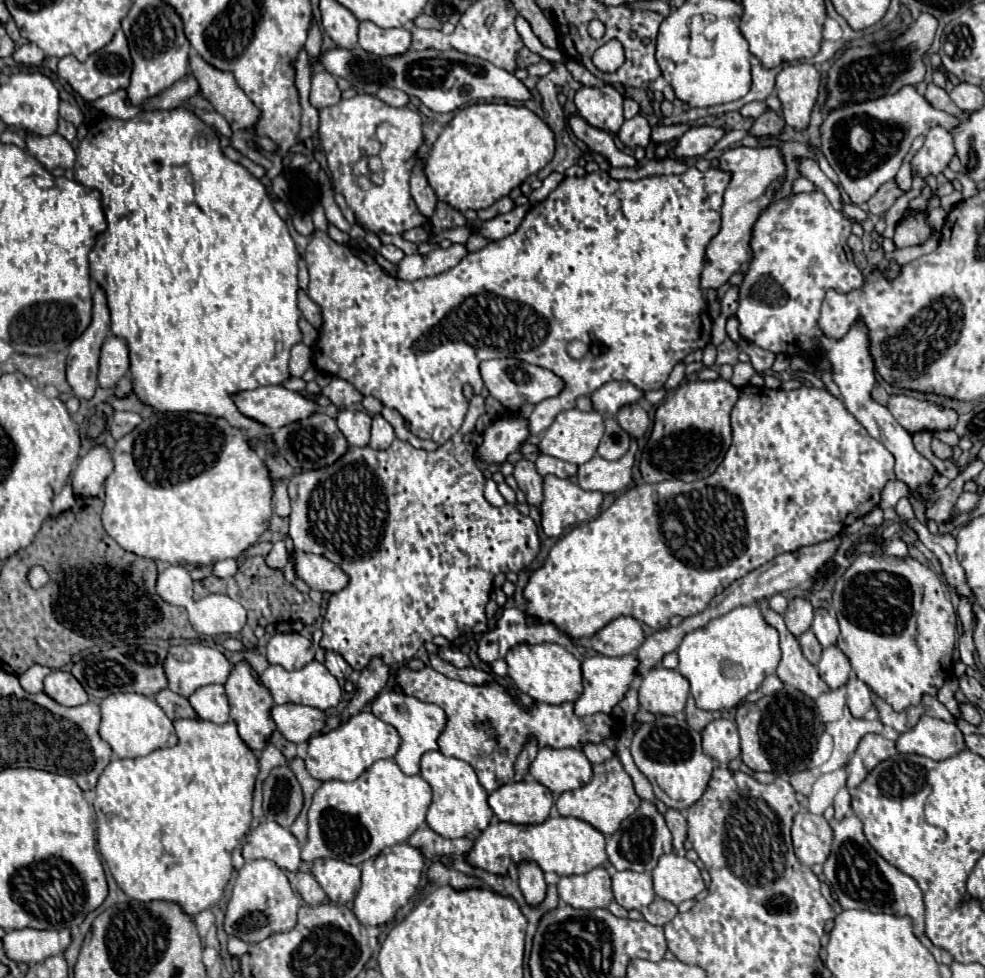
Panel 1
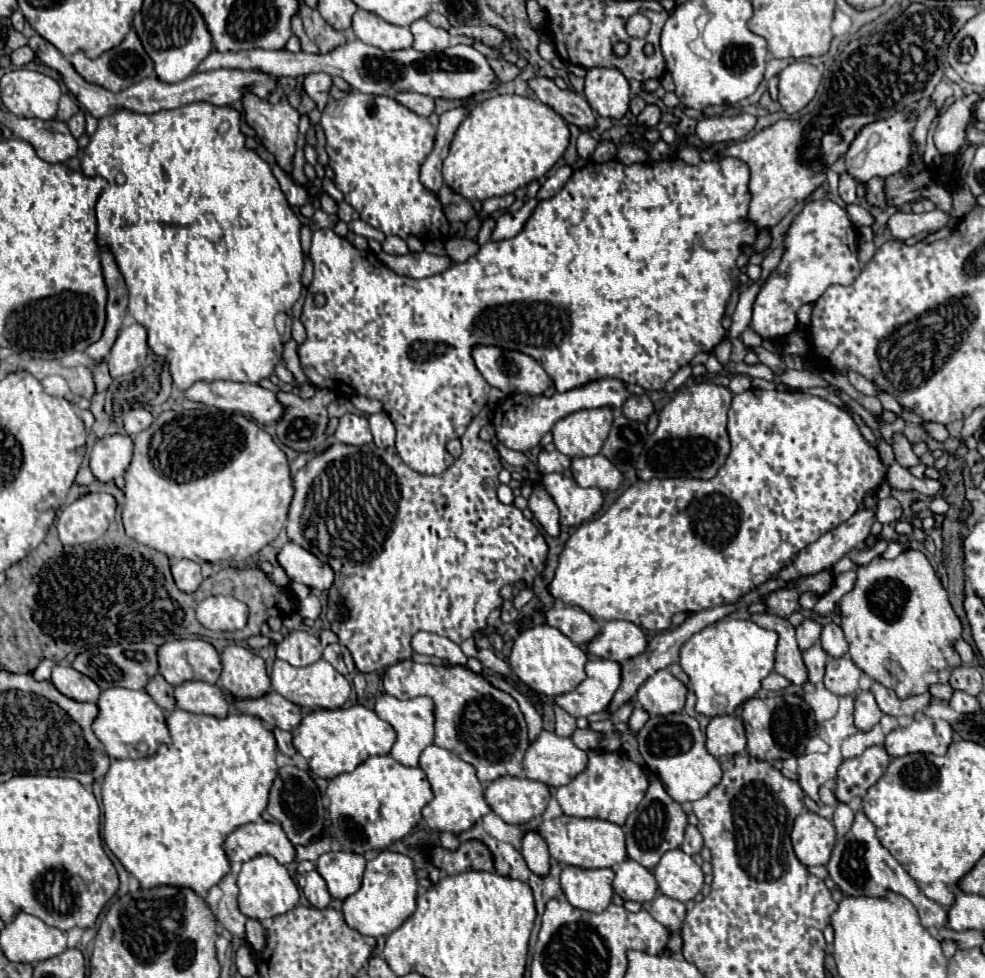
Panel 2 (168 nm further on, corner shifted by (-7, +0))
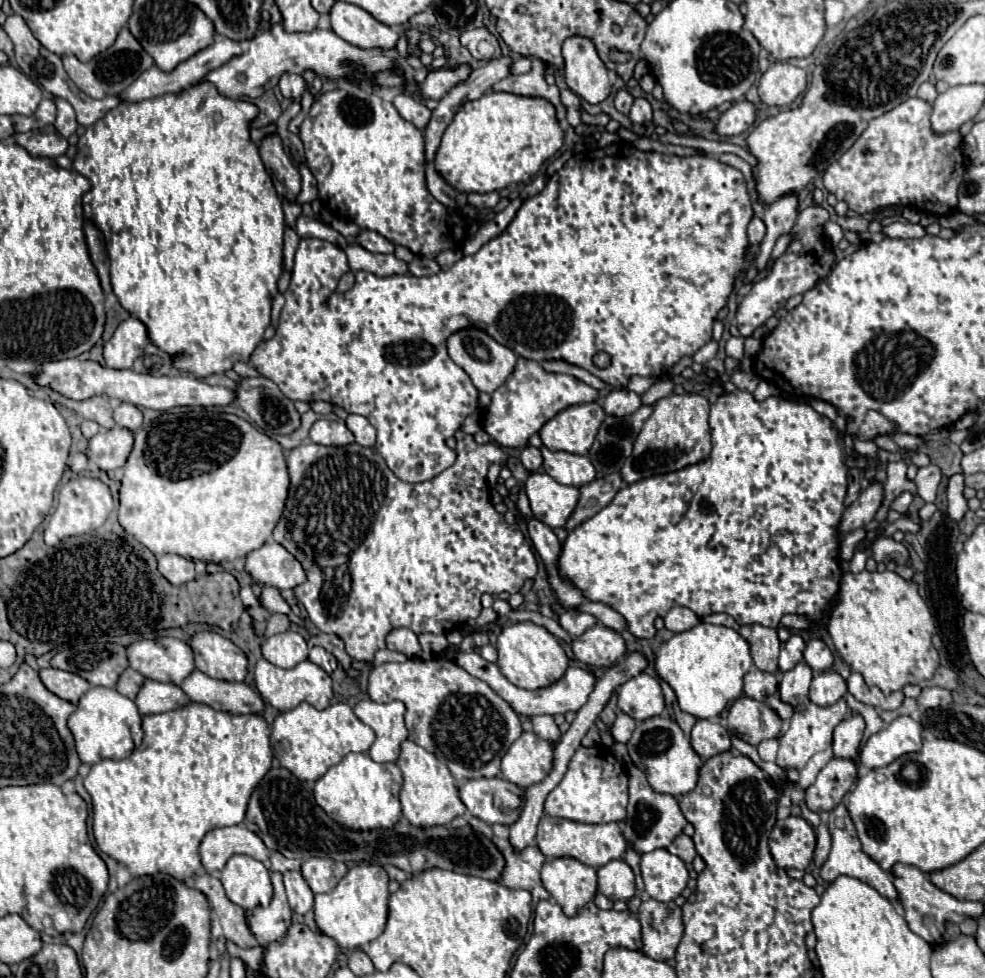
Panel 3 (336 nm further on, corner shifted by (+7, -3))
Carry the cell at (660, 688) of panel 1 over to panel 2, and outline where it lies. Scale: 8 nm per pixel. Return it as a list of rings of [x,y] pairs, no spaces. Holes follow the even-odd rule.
[[[661,669],[639,687],[637,699],[651,715],[681,713],[687,699],[687,685],[683,685],[671,671]]]

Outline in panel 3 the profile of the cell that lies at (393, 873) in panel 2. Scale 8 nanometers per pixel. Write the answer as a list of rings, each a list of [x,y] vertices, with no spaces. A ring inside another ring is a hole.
[[[353,866],[331,892],[315,896],[313,912],[319,932],[333,938],[343,950],[355,950],[375,940],[385,930],[385,920],[389,912],[387,884],[389,876],[381,866]]]

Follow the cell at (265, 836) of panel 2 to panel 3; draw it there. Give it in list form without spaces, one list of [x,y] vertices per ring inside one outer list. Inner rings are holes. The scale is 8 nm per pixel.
[[[243,824],[213,828],[199,844],[199,858],[205,872],[223,870],[225,862],[235,854],[261,856],[263,862],[269,858],[269,850],[265,848],[263,840]]]

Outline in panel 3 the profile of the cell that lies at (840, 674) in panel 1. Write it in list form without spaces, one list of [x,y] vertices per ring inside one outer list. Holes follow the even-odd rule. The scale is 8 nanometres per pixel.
[[[815,672],[809,688],[809,700],[817,706],[831,706],[847,692],[845,680],[835,672]]]

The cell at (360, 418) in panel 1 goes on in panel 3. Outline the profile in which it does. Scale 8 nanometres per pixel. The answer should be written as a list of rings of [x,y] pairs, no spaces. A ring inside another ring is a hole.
[[[329,418],[317,420],[309,430],[309,438],[311,442],[323,444],[323,446],[345,446],[353,442],[353,434],[345,426],[345,422],[329,420]]]

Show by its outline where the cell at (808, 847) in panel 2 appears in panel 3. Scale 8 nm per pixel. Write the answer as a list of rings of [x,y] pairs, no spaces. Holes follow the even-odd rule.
[[[801,816],[777,820],[769,836],[769,850],[779,868],[805,870],[813,860],[815,830]]]

